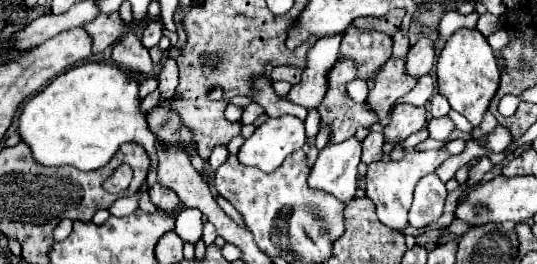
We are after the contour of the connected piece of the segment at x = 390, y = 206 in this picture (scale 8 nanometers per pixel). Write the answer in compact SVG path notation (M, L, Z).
M456 138L450 140L446 144L446 148L442 150L428 150L428 152L406 152L406 156L398 162L390 160L390 162L372 162L368 166L368 178L366 178L366 196L376 204L376 214L382 220L382 224L386 224L392 230L404 230L408 228L408 210L412 206L412 192L416 182L426 176L432 174L448 156L452 154L460 154L466 146L466 140Z

